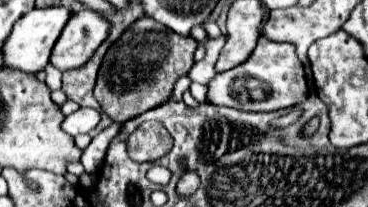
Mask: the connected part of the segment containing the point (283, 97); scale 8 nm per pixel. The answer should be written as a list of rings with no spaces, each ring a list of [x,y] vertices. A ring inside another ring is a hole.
[[[261,33],[258,47],[248,61],[230,71],[216,73],[216,77],[208,83],[206,101],[212,105],[224,105],[242,111],[278,111],[294,107],[306,97],[308,83],[294,45],[266,41]]]

